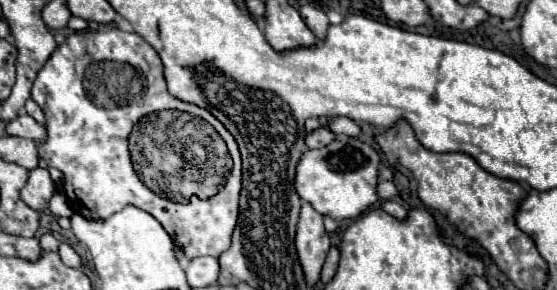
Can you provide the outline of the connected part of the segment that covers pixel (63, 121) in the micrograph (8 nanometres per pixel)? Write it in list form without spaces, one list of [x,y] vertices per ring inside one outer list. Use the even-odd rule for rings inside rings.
[[[110,28],[104,32],[76,32],[68,36],[38,72],[32,86],[34,102],[43,110],[44,116],[48,116],[48,136],[42,142],[42,148],[38,148],[38,154],[50,168],[58,168],[64,174],[66,196],[74,212],[92,220],[104,220],[132,204],[150,212],[164,226],[174,244],[182,248],[186,260],[194,260],[198,256],[218,258],[228,250],[240,214],[242,166],[238,144],[208,110],[174,98],[166,88],[162,70],[164,66],[158,52],[136,32]],[[104,60],[117,62],[100,62]],[[120,63],[130,66],[120,66]],[[160,110],[178,110],[199,116],[211,124],[226,142],[234,168],[218,194],[206,200],[192,196],[188,202],[172,202],[152,192],[140,180],[130,160],[128,136],[142,116]]]

